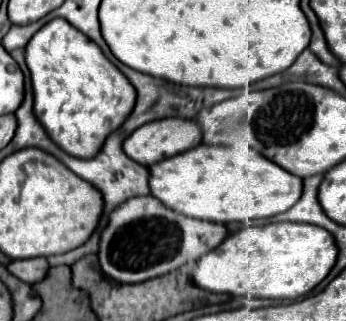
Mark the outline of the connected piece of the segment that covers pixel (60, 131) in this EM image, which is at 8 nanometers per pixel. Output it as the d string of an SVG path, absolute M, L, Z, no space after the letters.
M52 19L30 39L30 43L26 45L26 65L32 77L34 115L38 123L46 129L48 137L72 157L94 157L100 151L104 139L112 131L116 131L120 123L124 123L136 103L136 91L130 81L120 73L120 69L106 59L106 55L94 41L88 41L84 33L74 29L64 19Z

